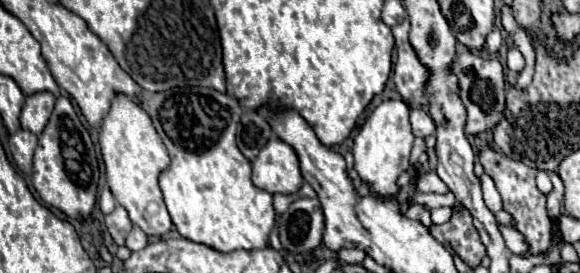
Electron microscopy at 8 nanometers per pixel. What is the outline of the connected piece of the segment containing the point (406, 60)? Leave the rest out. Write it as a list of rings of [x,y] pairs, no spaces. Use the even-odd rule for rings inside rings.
[[[405,21],[403,25],[395,25],[393,29],[395,45],[397,45],[397,63],[395,63],[395,87],[401,93],[403,99],[411,101],[411,105],[425,105],[425,95],[423,95],[423,83],[427,81],[427,71],[419,63],[415,49],[411,47],[407,33],[409,33],[409,23]]]

